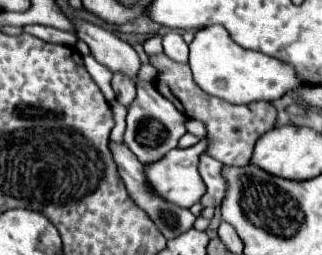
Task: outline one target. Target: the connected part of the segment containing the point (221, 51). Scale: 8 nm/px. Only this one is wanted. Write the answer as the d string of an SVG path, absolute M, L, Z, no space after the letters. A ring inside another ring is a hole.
M210 25L194 35L194 41L190 43L190 69L202 91L234 105L272 102L292 87L300 87L292 67L286 67L286 63L278 63L278 59L270 59L258 51L240 47L222 25Z

